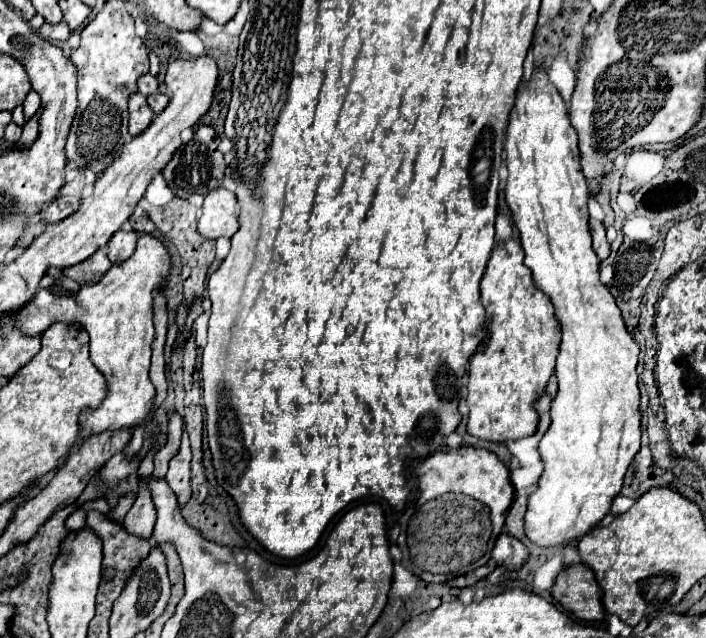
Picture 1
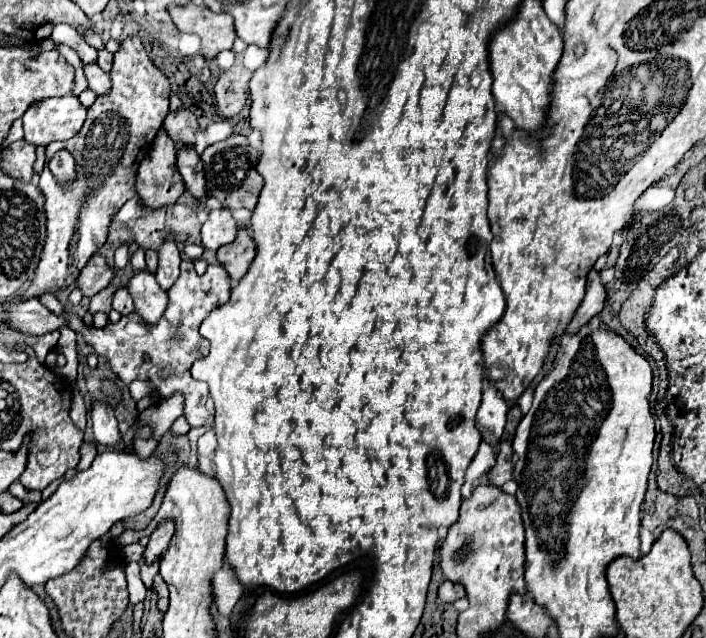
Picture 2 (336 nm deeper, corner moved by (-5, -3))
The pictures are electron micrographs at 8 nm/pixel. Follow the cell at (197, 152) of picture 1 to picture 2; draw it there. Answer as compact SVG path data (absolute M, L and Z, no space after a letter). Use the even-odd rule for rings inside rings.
M233 134L209 148L201 154L205 180L207 180L207 196L219 200L225 208L249 208L253 210L257 204L257 196L263 188L263 178L255 170L259 150L251 148L245 136Z

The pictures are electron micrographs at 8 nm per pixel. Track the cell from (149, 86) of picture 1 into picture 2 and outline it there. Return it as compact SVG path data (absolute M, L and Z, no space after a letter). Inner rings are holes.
M181 106L175 112L169 112L165 122L163 122L163 128L169 132L169 136L175 142L181 142L181 144L187 144L187 146L195 144L195 136L193 136L195 126L197 126L195 114L191 110L187 110L185 106Z

